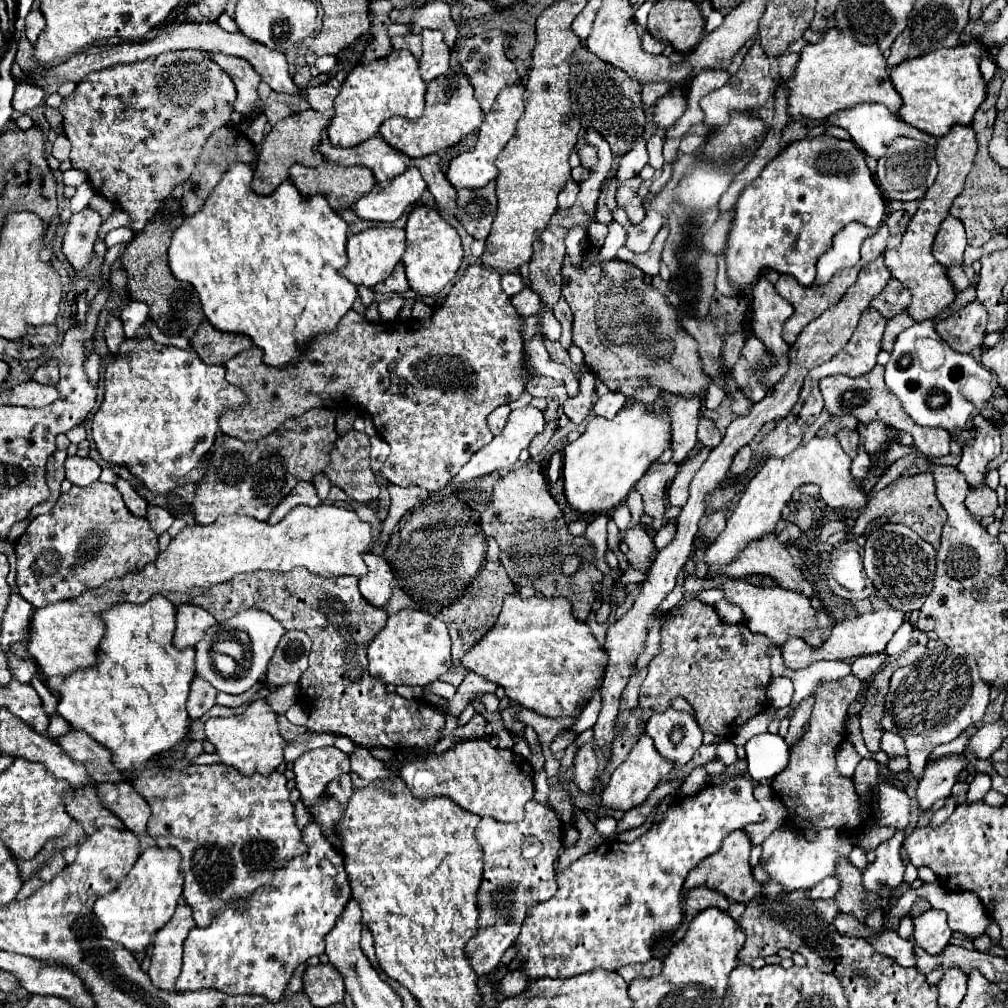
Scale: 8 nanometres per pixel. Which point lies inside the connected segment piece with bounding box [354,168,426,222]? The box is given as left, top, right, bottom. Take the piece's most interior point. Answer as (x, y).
(386, 203)

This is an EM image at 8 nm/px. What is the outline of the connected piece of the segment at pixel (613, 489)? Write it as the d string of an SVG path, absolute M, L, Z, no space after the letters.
M642 402L624 406L612 420L594 416L584 434L564 450L564 492L580 512L606 512L618 506L646 470L672 444L670 414L648 410Z

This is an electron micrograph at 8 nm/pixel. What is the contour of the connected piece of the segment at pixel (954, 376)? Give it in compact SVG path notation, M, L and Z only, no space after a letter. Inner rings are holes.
M926 320L916 322L898 334L890 360L886 364L884 380L886 386L898 396L904 410L912 416L912 420L916 420L916 424L940 426L954 434L954 430L966 426L966 422L976 412L976 406L960 394L960 388L962 384L966 384L968 376L986 376L986 382L992 382L990 370L982 368L970 354L952 352L948 344L944 346L942 338L934 330L934 322ZM904 354L912 356L912 364L908 368L898 368L898 360Z

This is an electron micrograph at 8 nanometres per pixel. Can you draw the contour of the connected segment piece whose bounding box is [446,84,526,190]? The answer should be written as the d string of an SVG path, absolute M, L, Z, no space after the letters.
M514 84L514 86L504 88L504 92L500 92L500 96L496 98L492 110L484 116L484 122L482 122L480 132L478 132L476 146L470 152L460 154L460 156L456 156L450 162L446 178L450 180L450 184L456 190L462 190L462 188L468 188L468 190L482 188L482 186L486 186L488 182L492 182L498 176L498 168L496 168L494 162L496 162L498 154L502 152L502 148L508 144L508 140L514 136L516 122L524 114L524 90L526 90L524 84Z

